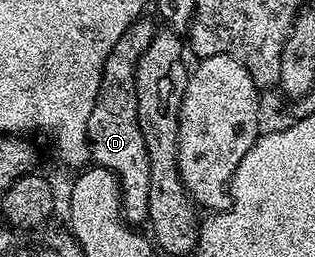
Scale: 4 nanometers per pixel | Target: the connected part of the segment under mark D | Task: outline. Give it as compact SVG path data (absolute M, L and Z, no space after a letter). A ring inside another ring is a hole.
M137 17L128 31L124 31L124 35L116 39L116 47L112 47L108 59L102 65L100 91L86 124L89 160L118 177L118 185L122 189L122 212L127 223L135 227L141 226L141 221L143 224L148 218L148 151L144 147L144 135L140 135L134 86L136 63L148 49L148 43L152 43L156 32L156 26L148 17Z

